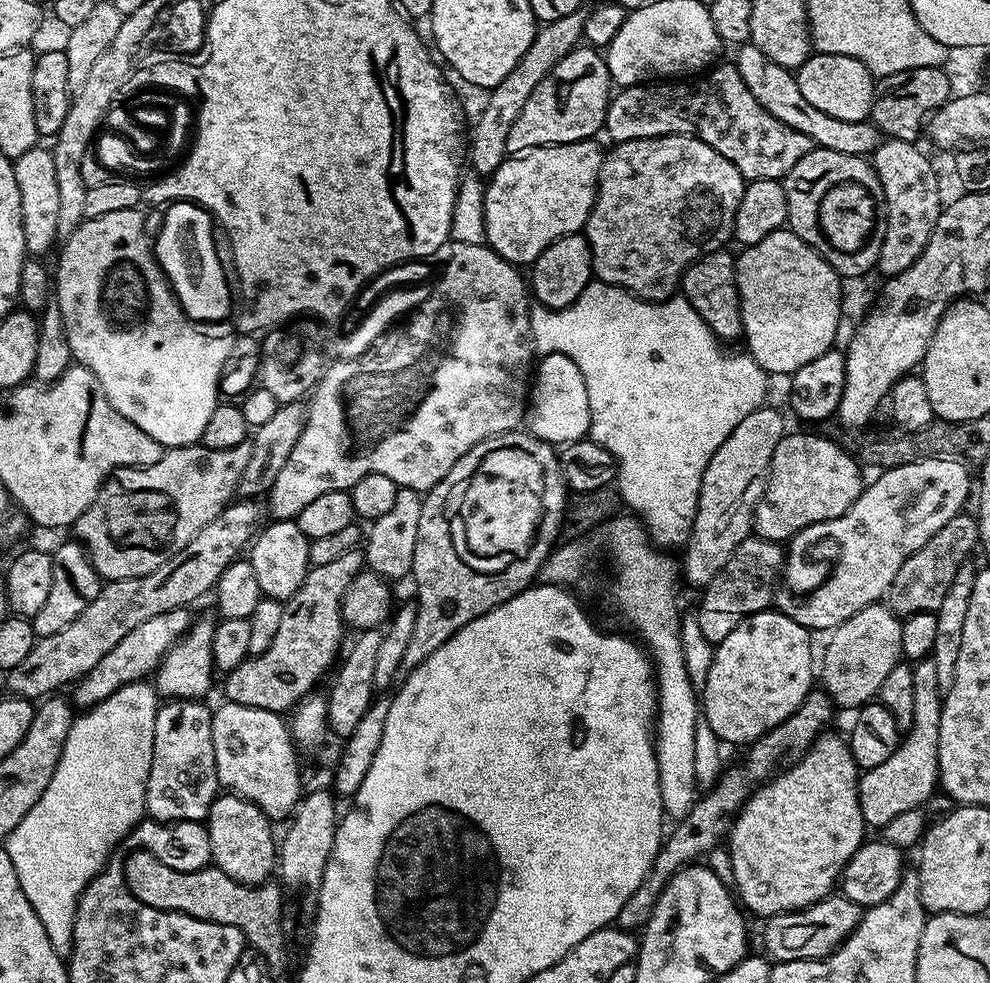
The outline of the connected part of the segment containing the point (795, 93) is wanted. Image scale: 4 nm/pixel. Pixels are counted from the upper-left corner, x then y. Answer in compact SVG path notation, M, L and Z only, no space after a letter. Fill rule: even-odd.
M749 42L739 45L737 52L740 53L734 57L736 69L738 74L742 74L742 82L746 82L750 94L754 94L754 98L758 98L758 106L762 106L762 110L774 114L774 118L778 118L778 122L806 134L806 138L810 138L815 147L838 150L838 154L867 157L880 144L881 134L876 125L868 120L842 122L842 118L830 118L830 114L822 114L822 110L810 106L810 102L806 102L806 98L802 98L802 90L798 90L793 69L778 66L778 62L774 62L769 56L762 54L762 50L758 50L758 46Z

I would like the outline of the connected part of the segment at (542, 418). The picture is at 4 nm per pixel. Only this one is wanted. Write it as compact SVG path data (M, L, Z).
M549 352L539 357L530 384L530 403L526 408L526 428L532 435L553 446L570 444L588 436L590 402L582 370L566 354Z

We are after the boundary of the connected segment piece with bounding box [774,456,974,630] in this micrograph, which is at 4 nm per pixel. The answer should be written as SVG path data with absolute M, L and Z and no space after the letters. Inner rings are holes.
M929 456L900 464L897 468L886 468L872 485L865 487L860 496L842 514L833 520L823 520L806 526L797 536L787 541L784 553L784 571L778 577L775 607L782 614L794 618L802 627L809 630L838 627L846 618L858 614L866 606L877 603L880 596L889 591L908 556L913 556L950 518L965 511L968 491L973 491L974 480L968 477L969 465L960 458Z

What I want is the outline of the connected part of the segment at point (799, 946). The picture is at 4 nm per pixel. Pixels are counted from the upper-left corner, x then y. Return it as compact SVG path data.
M833 894L808 908L800 908L797 912L783 912L767 917L765 924L768 925L764 928L764 944L769 952L767 955L776 962L822 960L836 951L844 939L859 926L861 915L860 905L850 902L842 895Z

